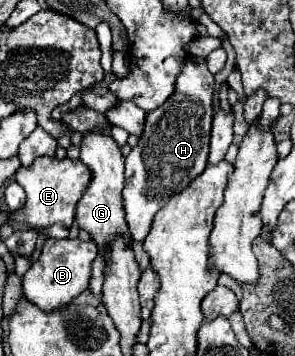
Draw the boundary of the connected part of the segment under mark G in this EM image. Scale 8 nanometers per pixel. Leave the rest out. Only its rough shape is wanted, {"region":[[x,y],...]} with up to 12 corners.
{"region":[[88,132],[80,160],[92,182],[76,222],[98,246],[130,238],[124,156],[104,132]]}

